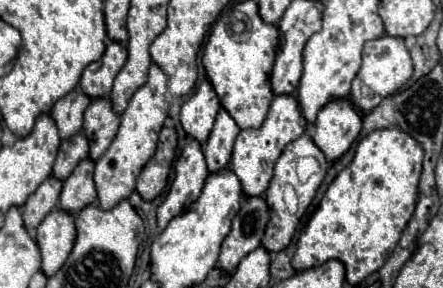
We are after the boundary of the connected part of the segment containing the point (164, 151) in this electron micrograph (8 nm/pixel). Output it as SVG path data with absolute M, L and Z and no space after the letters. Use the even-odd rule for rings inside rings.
M164 127L160 131L158 149L150 157L150 161L144 165L144 169L138 177L138 183L136 183L136 191L140 193L140 197L144 201L152 201L166 187L174 151L176 151L176 131L170 127Z

